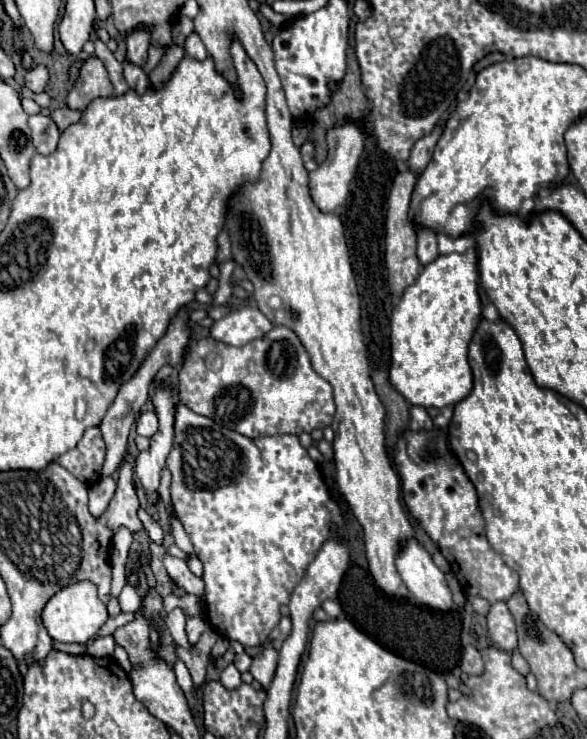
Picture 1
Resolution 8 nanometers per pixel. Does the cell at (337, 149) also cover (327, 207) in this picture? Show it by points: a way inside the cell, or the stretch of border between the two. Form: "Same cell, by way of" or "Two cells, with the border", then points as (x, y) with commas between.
Same cell, by way of (341, 179)

